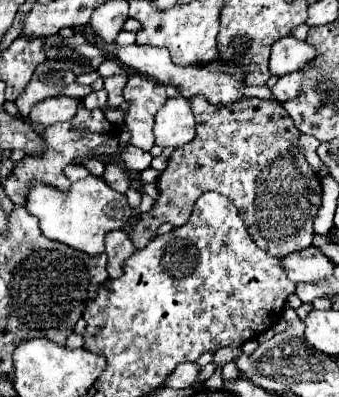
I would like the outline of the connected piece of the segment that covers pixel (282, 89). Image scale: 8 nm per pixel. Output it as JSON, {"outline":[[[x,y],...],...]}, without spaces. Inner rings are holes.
{"outline":[[[297,70],[297,72],[281,76],[279,82],[271,88],[271,92],[279,102],[285,102],[285,100],[297,98],[297,94],[301,94],[301,84],[303,84],[303,72]]]}

